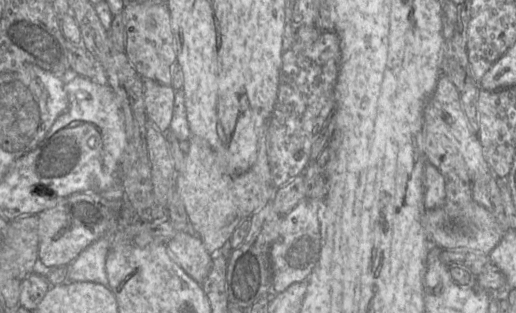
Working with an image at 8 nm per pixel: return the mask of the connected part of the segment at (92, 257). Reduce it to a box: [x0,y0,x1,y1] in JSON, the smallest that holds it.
[67,216,119,286]

